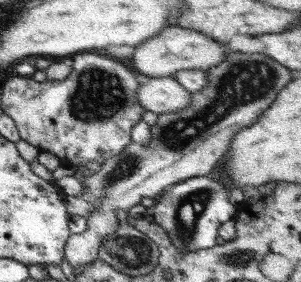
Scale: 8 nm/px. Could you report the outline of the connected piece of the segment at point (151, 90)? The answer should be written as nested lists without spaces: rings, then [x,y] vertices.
[[[152,78],[148,83],[138,83],[136,95],[145,110],[154,113],[176,113],[186,109],[193,100],[176,79]]]

